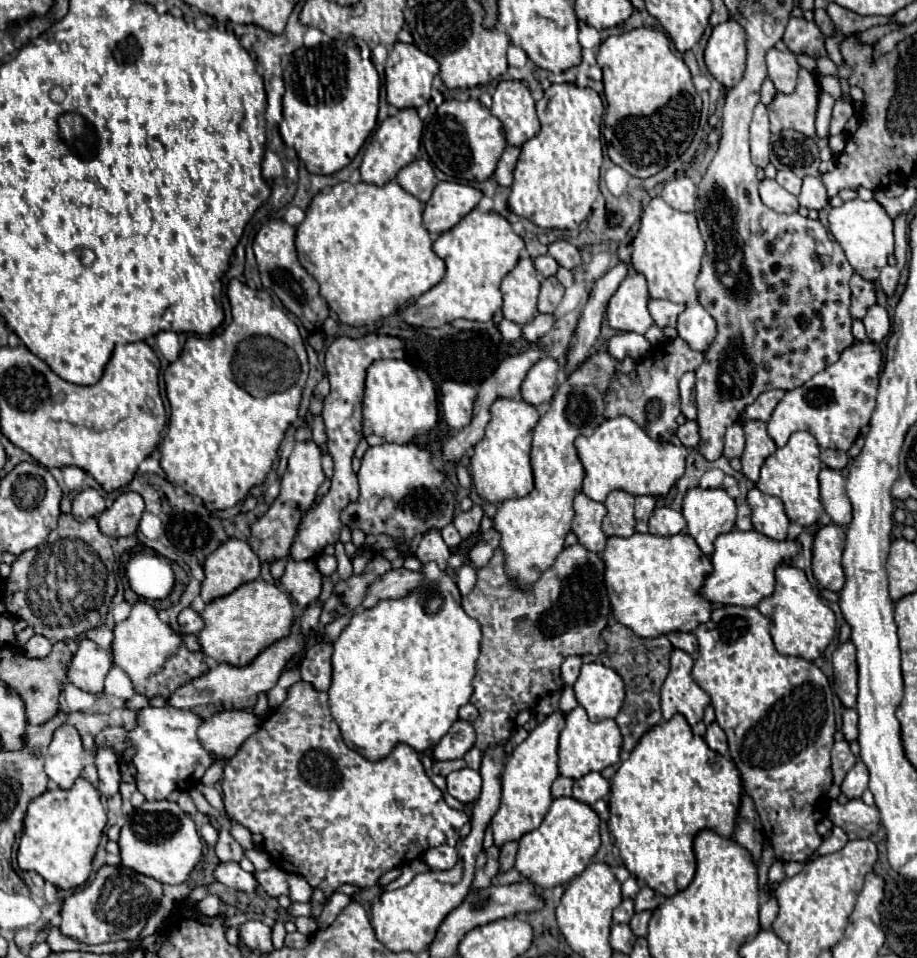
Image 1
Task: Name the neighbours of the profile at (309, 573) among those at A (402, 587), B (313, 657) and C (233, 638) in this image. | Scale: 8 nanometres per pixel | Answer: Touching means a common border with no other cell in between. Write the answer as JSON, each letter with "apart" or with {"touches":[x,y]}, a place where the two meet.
{"A":"apart","B":"apart","C":{"touches":[289,597]}}

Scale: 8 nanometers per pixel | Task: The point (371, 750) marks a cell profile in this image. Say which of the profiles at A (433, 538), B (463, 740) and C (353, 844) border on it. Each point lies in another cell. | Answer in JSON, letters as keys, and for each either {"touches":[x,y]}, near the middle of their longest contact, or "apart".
{"A":{"touches":[437,564]},"B":{"touches":[445,733]},"C":{"touches":[355,749]}}

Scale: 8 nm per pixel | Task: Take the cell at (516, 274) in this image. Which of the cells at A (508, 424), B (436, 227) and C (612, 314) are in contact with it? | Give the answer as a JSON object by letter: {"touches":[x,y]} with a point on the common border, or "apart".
{"A":"apart","B":"apart","C":"apart"}

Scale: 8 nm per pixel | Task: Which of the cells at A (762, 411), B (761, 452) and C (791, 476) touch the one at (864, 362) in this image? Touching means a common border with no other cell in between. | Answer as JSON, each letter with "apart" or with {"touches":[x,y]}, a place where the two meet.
{"A":{"touches":[775,405]},"B":{"touches":[770,436]},"C":{"touches":[804,431]}}

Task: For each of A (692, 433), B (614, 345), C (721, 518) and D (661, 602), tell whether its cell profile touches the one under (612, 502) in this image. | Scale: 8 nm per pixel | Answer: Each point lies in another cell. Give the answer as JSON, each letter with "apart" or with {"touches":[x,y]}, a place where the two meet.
{"A":"apart","B":"apart","C":"apart","D":{"touches":[621,536]}}

